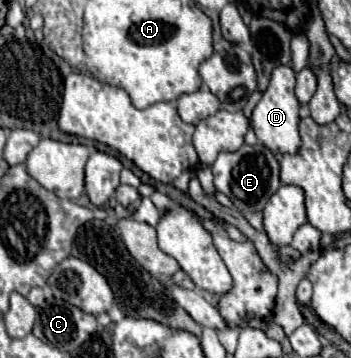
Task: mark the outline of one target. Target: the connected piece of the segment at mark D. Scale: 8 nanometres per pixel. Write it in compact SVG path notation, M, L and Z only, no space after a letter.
M279 65L273 69L271 79L269 79L269 87L263 93L261 101L255 105L253 115L251 115L251 125L255 129L255 135L261 143L265 143L265 147L269 147L271 151L279 151L279 153L295 153L301 145L299 141L299 131L297 131L297 123L299 123L299 115L297 115L297 107L299 101L295 97L295 71L291 67Z

